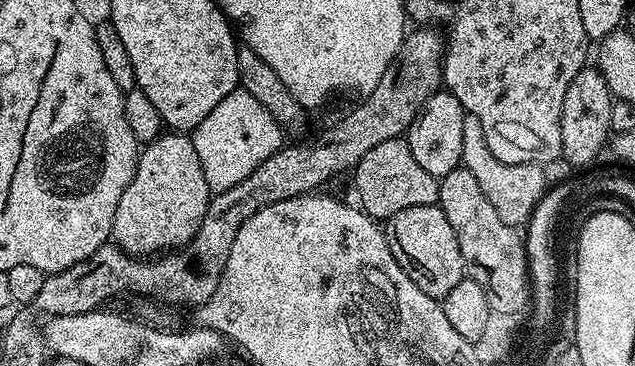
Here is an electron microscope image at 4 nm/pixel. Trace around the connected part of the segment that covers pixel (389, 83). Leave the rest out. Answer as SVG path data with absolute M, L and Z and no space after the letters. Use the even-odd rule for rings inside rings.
M415 28L406 35L389 68L385 68L385 76L377 80L375 87L366 91L363 103L356 108L352 114L347 114L336 126L328 128L324 134L319 134L311 143L301 146L291 146L284 144L280 150L273 152L269 160L264 160L241 184L233 184L233 188L220 190L214 195L205 208L205 220L201 220L201 228L191 237L186 246L176 249L174 252L164 253L154 260L140 260L132 256L125 250L120 250L114 244L108 244L97 248L93 256L73 264L73 268L65 268L56 274L46 275L44 283L34 300L34 309L39 309L43 316L74 316L78 313L89 313L91 310L98 310L104 305L106 298L111 298L114 294L152 294L155 298L160 298L163 302L177 302L179 304L189 304L192 308L198 308L217 292L217 284L221 280L221 272L225 272L225 263L229 261L229 248L233 248L233 239L237 236L237 228L253 216L261 208L273 204L277 200L289 200L293 196L310 194L318 191L334 174L339 174L342 170L350 171L369 152L369 148L377 148L377 144L385 144L385 140L403 138L407 130L413 124L415 117L421 112L425 100L433 96L435 91L440 89L443 81L443 51L445 42L442 37L434 34L431 28Z

